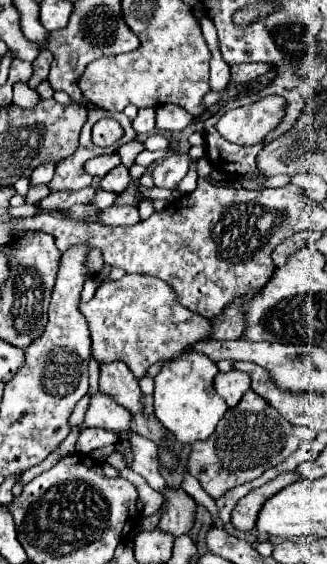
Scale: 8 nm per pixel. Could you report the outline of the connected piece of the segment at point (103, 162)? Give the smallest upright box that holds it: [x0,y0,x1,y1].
[84,154,120,178]

